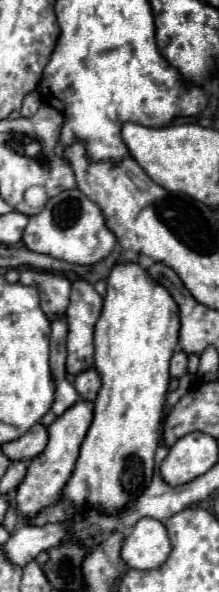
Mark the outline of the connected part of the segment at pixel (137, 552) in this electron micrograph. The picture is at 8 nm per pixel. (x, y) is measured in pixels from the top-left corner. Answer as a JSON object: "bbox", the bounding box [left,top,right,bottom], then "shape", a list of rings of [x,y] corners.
{"bbox":[120,518,170,570],"shape":[[[140,518],[132,534],[124,540],[120,556],[128,568],[150,570],[162,566],[170,550],[170,538],[164,524],[156,518]]]}

